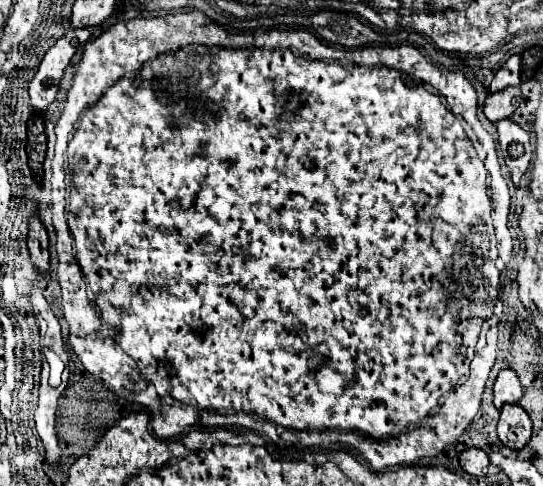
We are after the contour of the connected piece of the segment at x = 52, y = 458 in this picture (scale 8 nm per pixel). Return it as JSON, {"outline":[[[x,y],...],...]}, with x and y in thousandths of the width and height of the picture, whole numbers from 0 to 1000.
{"outline":[[[79,730],[79,763],[76,763],[76,796],[72,796],[72,833],[64,846],[64,879],[79,907],[87,953],[98,965],[105,965],[109,940],[112,940],[112,924],[105,916],[105,895],[101,895],[101,846],[105,846],[105,821],[112,817],[116,800],[120,800],[120,788],[112,788],[109,796],[90,792],[90,751]]]}

